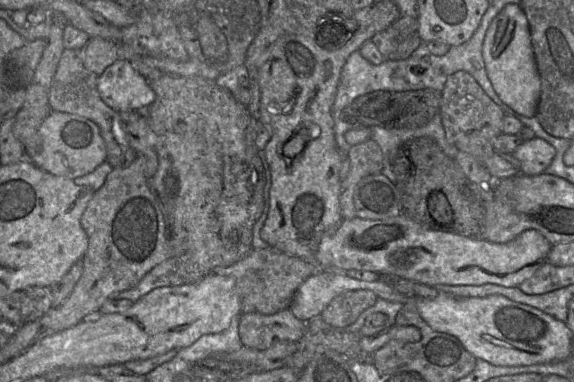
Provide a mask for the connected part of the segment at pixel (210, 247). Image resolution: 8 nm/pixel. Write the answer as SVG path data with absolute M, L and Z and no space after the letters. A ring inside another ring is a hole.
M162 73L158 78L149 80L149 85L155 93L154 102L144 111L154 137L154 147L158 156L158 168L149 180L151 191L158 203L165 222L165 237L175 251L177 258L177 275L184 279L184 284L195 283L213 273L217 267L232 265L243 259L253 249L253 227L264 208L265 172L255 144L254 118L247 107L240 104L228 90L217 85L216 81L202 77L185 77Z

